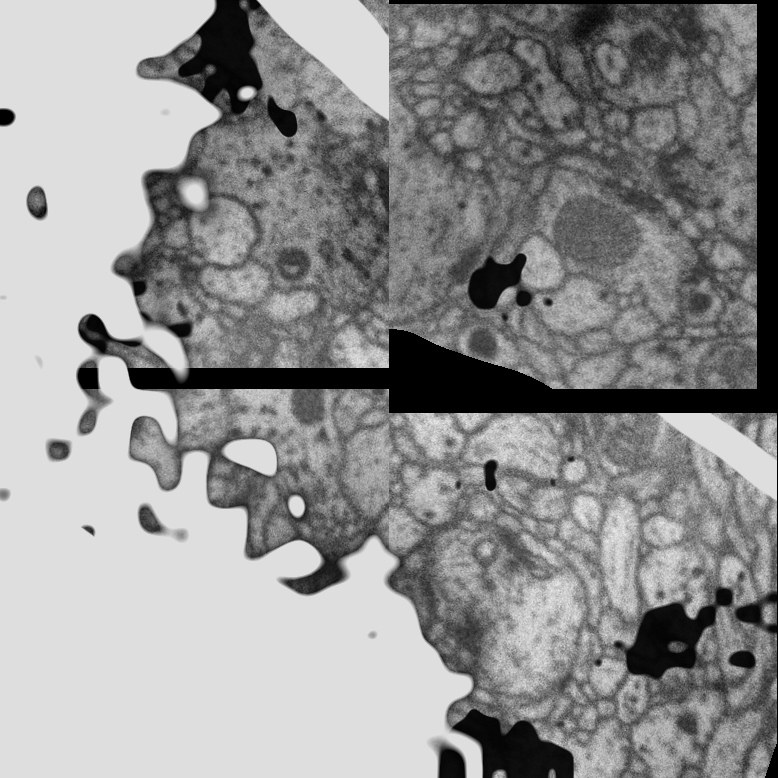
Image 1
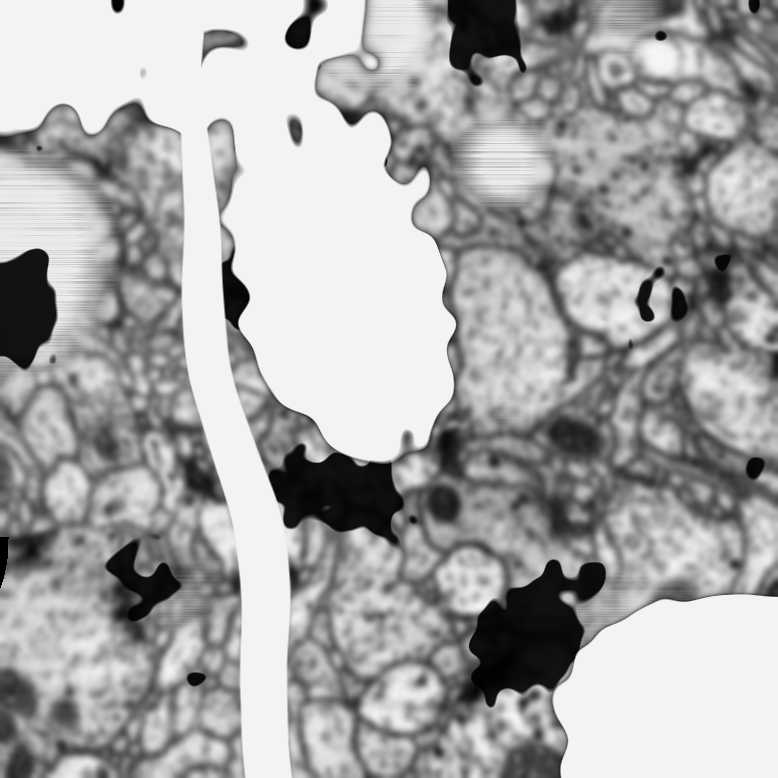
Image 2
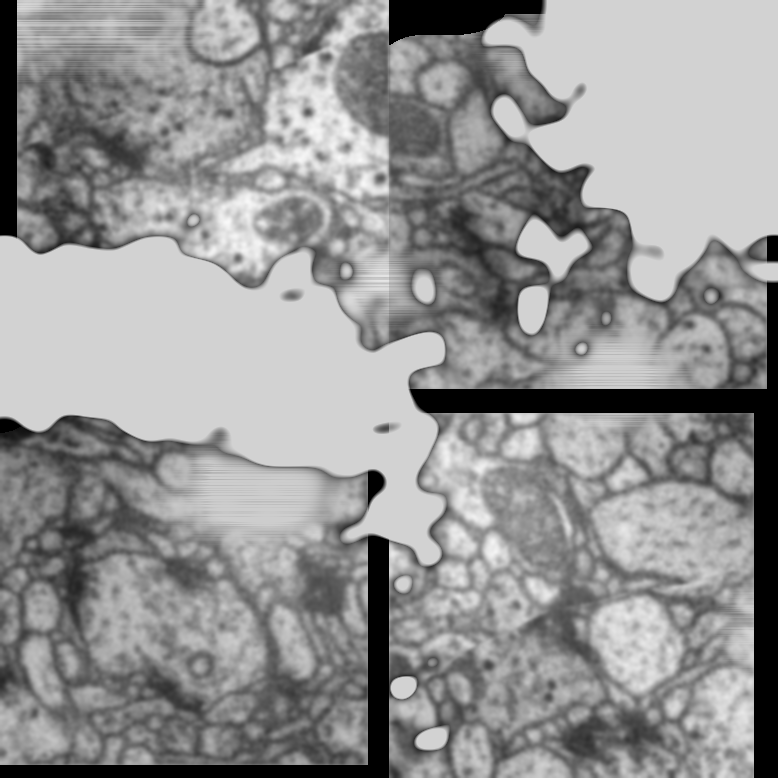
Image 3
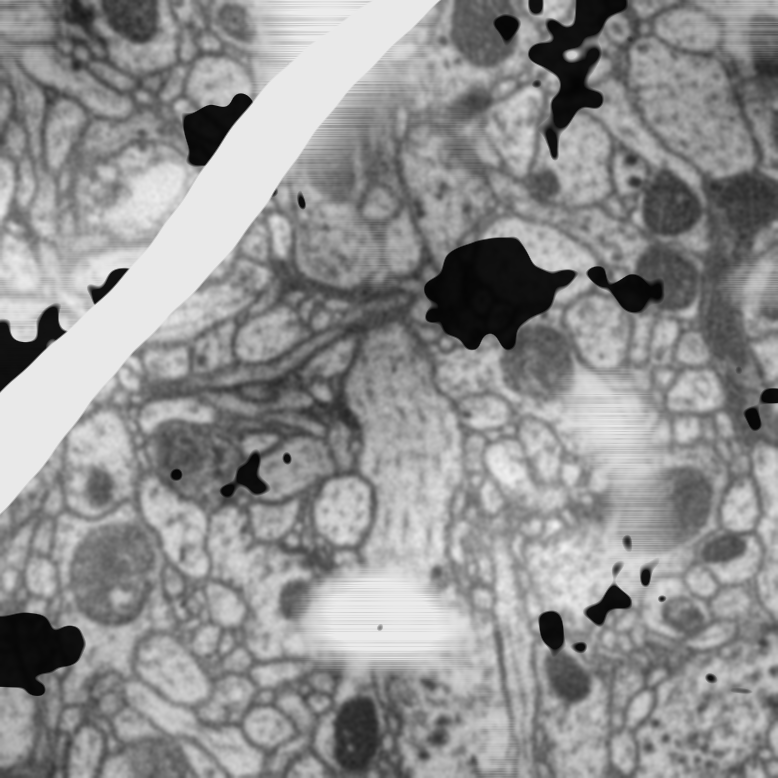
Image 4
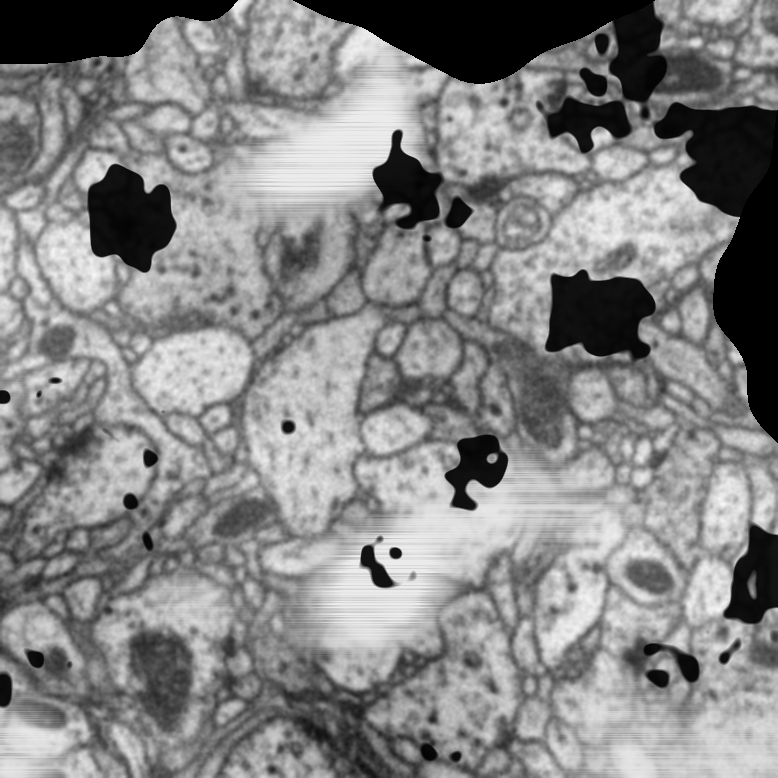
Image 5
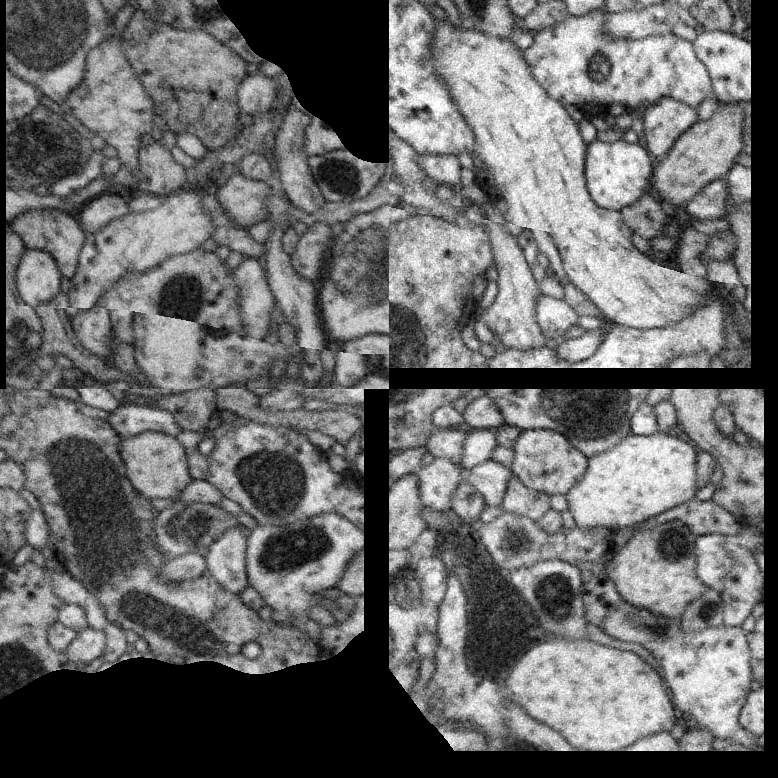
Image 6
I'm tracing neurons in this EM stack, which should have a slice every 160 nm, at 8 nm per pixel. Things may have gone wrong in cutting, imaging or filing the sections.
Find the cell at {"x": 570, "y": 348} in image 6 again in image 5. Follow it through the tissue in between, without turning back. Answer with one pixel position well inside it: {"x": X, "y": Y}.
{"x": 295, "y": 558}

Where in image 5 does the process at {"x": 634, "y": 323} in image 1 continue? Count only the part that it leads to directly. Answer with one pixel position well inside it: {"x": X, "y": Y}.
{"x": 763, "y": 488}

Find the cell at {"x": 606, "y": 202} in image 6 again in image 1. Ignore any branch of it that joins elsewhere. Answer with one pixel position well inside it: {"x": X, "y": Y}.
{"x": 223, "y": 229}

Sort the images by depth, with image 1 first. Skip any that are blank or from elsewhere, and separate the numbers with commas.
1, 3, 2, 5, 4, 6

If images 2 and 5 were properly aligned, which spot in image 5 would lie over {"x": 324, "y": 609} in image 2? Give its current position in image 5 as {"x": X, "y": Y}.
{"x": 516, "y": 693}

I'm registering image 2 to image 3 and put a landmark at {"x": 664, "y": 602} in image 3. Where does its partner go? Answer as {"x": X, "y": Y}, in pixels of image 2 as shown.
{"x": 572, "y": 320}

